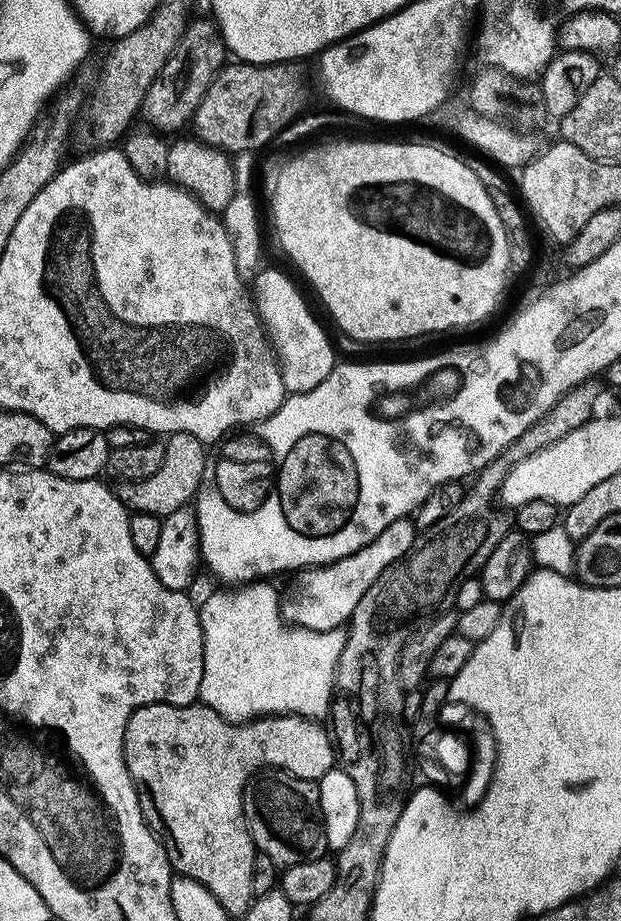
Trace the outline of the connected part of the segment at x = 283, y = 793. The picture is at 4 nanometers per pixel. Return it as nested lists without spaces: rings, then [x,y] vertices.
[[[264,770],[252,777],[244,788],[244,820],[257,852],[266,854],[277,866],[289,868],[298,862],[317,860],[325,855],[324,819],[320,813],[320,785],[279,770]]]

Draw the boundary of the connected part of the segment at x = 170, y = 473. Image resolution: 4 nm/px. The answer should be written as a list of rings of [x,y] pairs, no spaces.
[[[171,433],[164,444],[162,466],[158,466],[157,473],[133,484],[124,482],[119,485],[118,495],[125,508],[132,512],[145,512],[163,518],[174,514],[174,510],[189,507],[206,480],[204,448],[205,441],[194,438],[194,434]]]

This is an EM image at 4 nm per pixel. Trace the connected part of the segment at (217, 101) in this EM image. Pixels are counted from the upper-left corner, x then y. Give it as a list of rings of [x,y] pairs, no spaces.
[[[296,62],[225,63],[210,82],[190,121],[191,127],[196,127],[195,138],[227,154],[255,153],[271,140],[275,141],[283,129],[305,111],[304,99],[308,96],[308,88],[304,85],[304,72],[300,67]]]

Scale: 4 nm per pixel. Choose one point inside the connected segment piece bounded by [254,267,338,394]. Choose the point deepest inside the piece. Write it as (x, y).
(301, 346)

